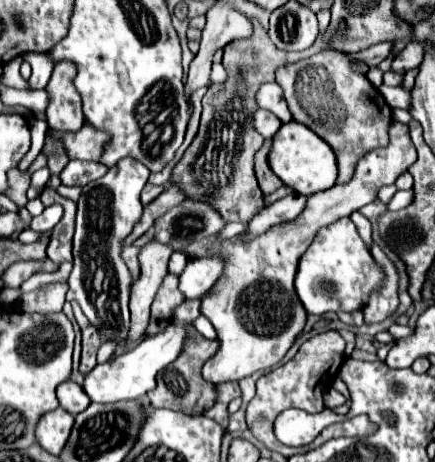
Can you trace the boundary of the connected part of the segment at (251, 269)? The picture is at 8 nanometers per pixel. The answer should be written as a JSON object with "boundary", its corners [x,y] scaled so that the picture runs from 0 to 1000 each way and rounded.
{"boundary":[[[906,262],[897,275],[892,318],[841,331],[823,348],[814,383],[800,396],[777,396],[740,418],[713,422],[703,457],[694,457],[694,465],[671,483],[625,491],[611,509],[598,509],[575,526],[547,526],[538,513],[497,539],[478,539],[497,517],[483,513],[464,517],[464,526],[441,526],[437,539],[423,543],[432,556],[474,556],[487,548],[520,552],[520,587],[464,656],[469,686],[492,703],[506,738],[497,768],[464,794],[464,816],[478,829],[506,833],[552,825],[589,803],[611,803],[653,777],[703,699],[703,673],[694,673],[694,656],[685,656],[685,643],[676,639],[676,595],[690,556],[740,491],[772,483],[786,470],[805,470],[805,461],[855,439],[869,426],[869,413],[883,400],[901,400],[952,348],[956,318],[943,301],[943,279],[938,271]]]}

